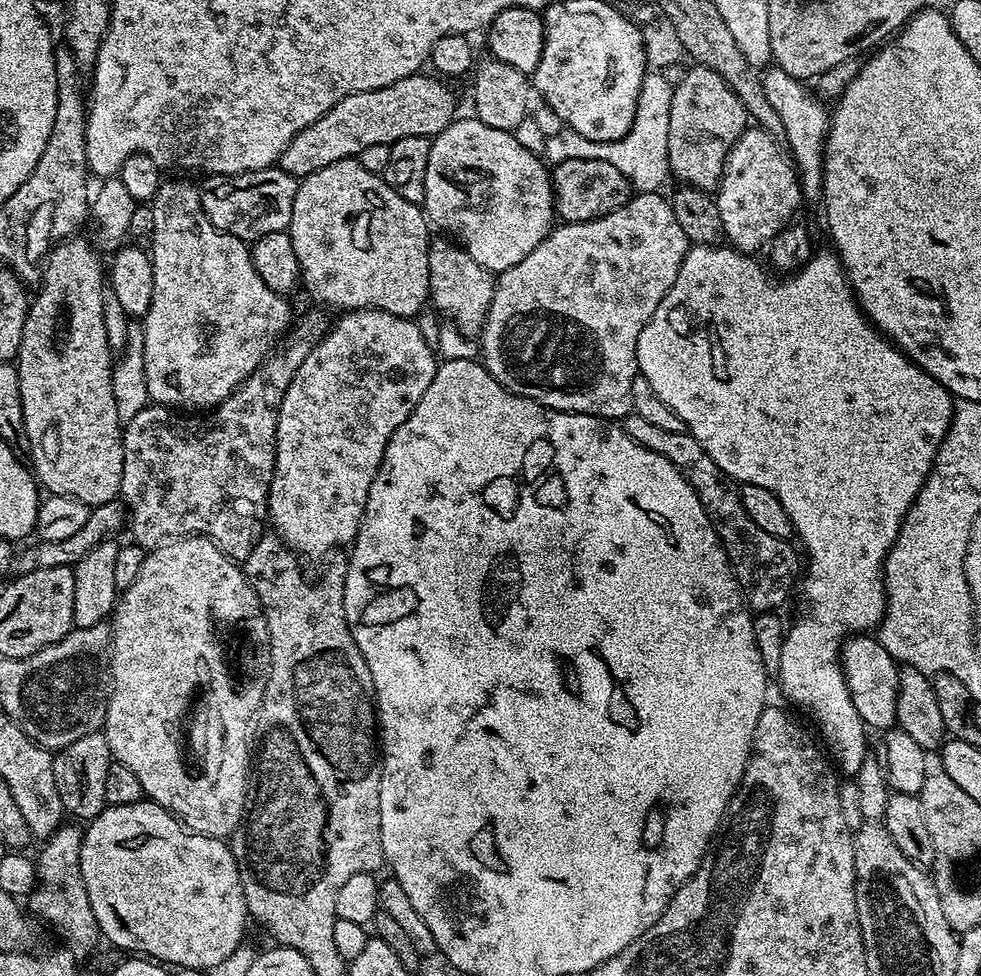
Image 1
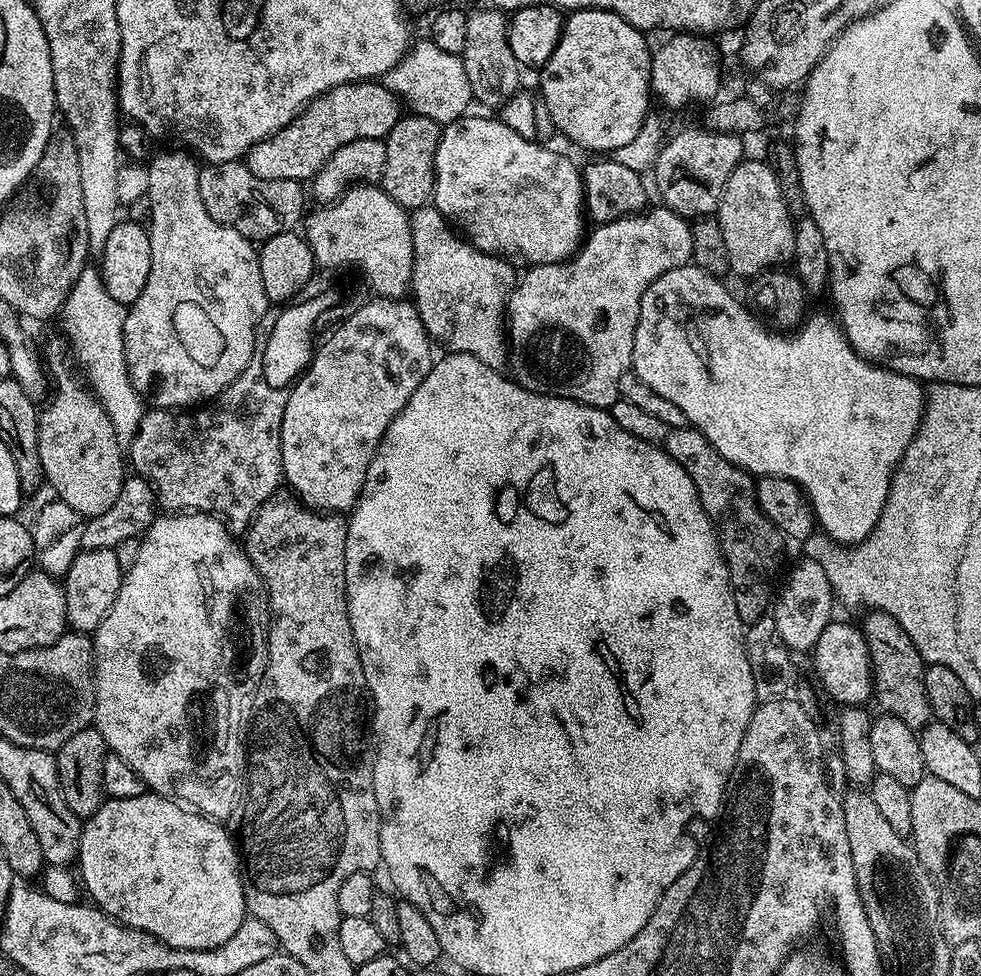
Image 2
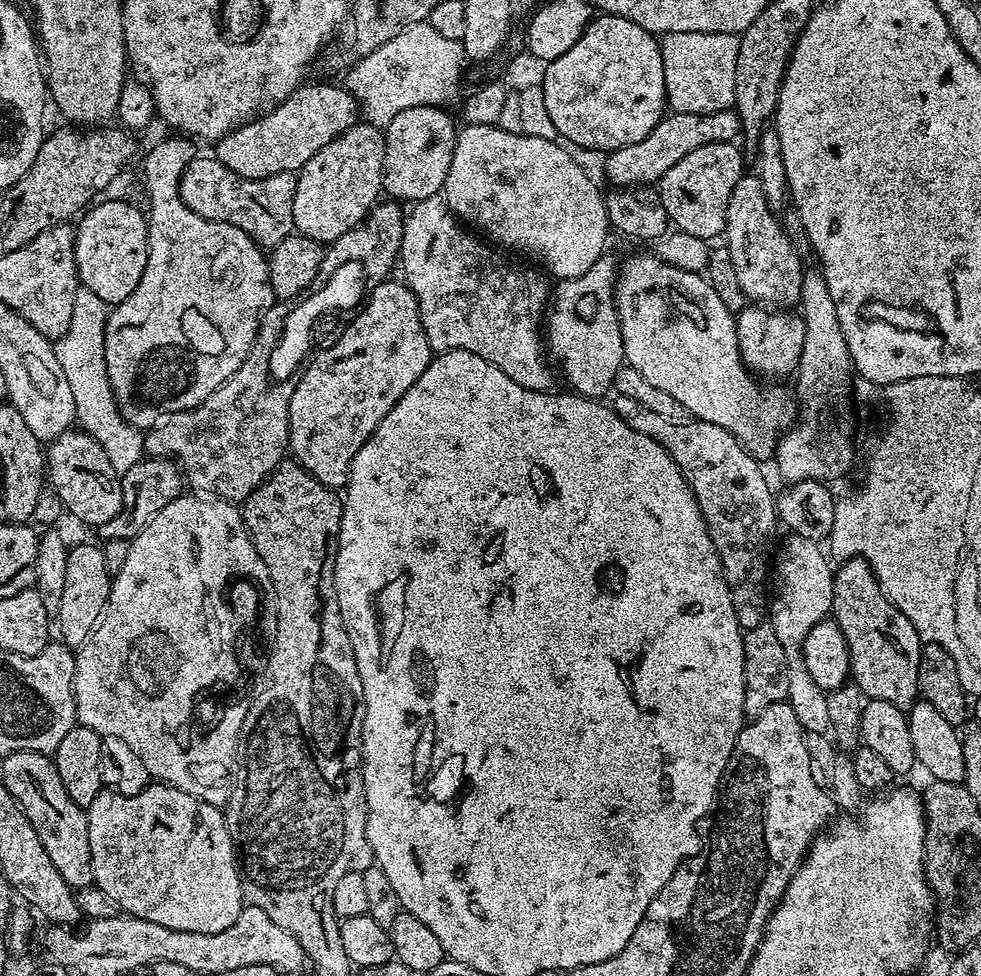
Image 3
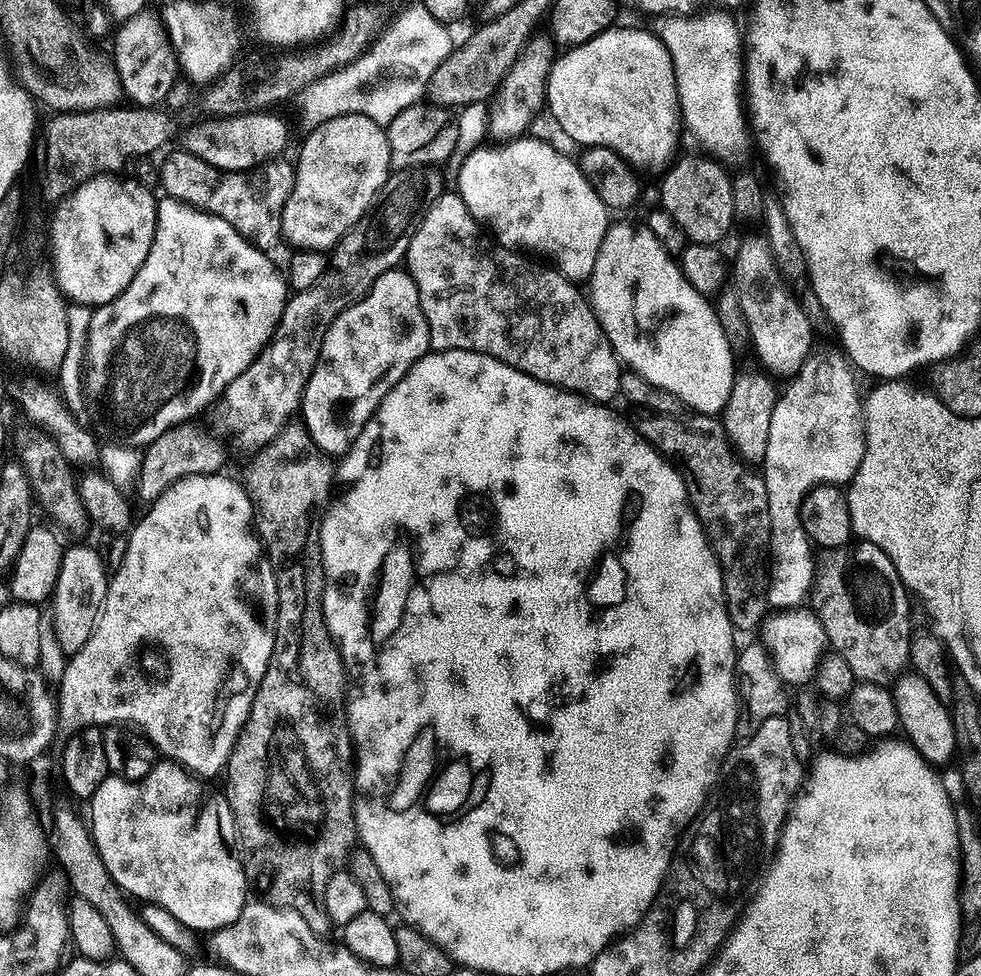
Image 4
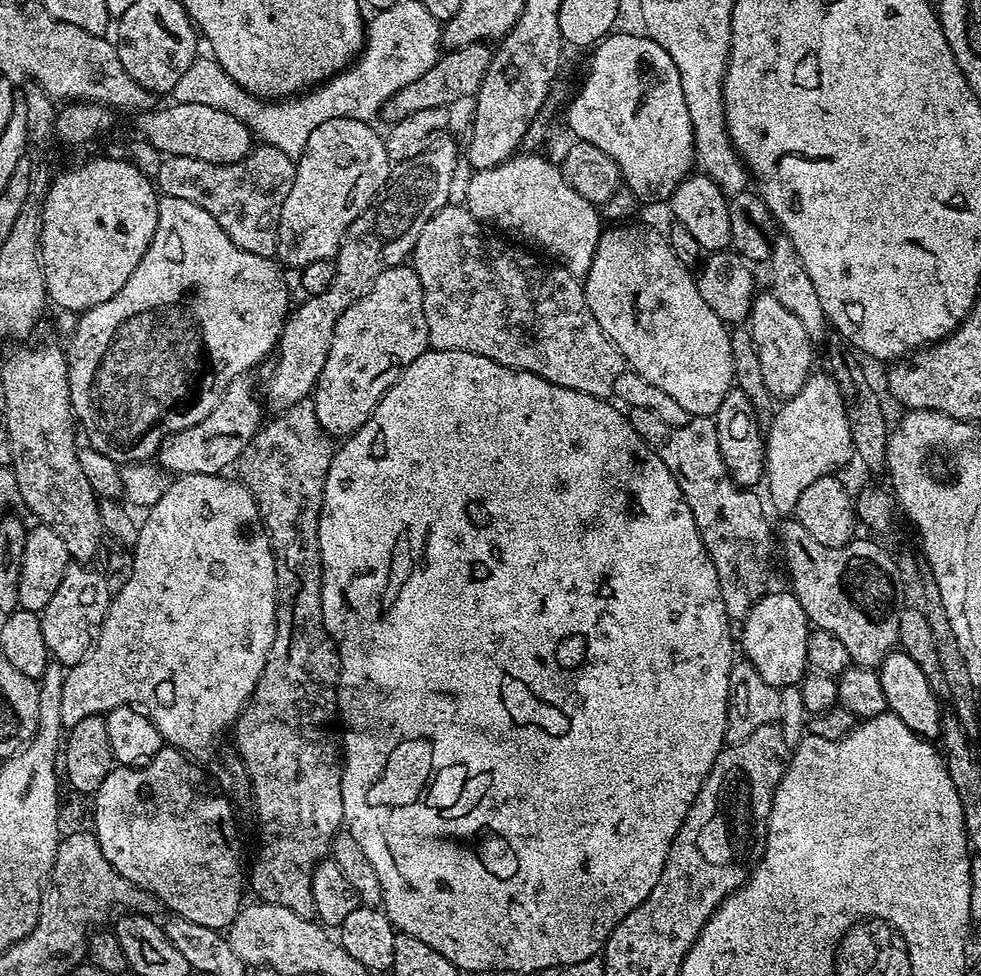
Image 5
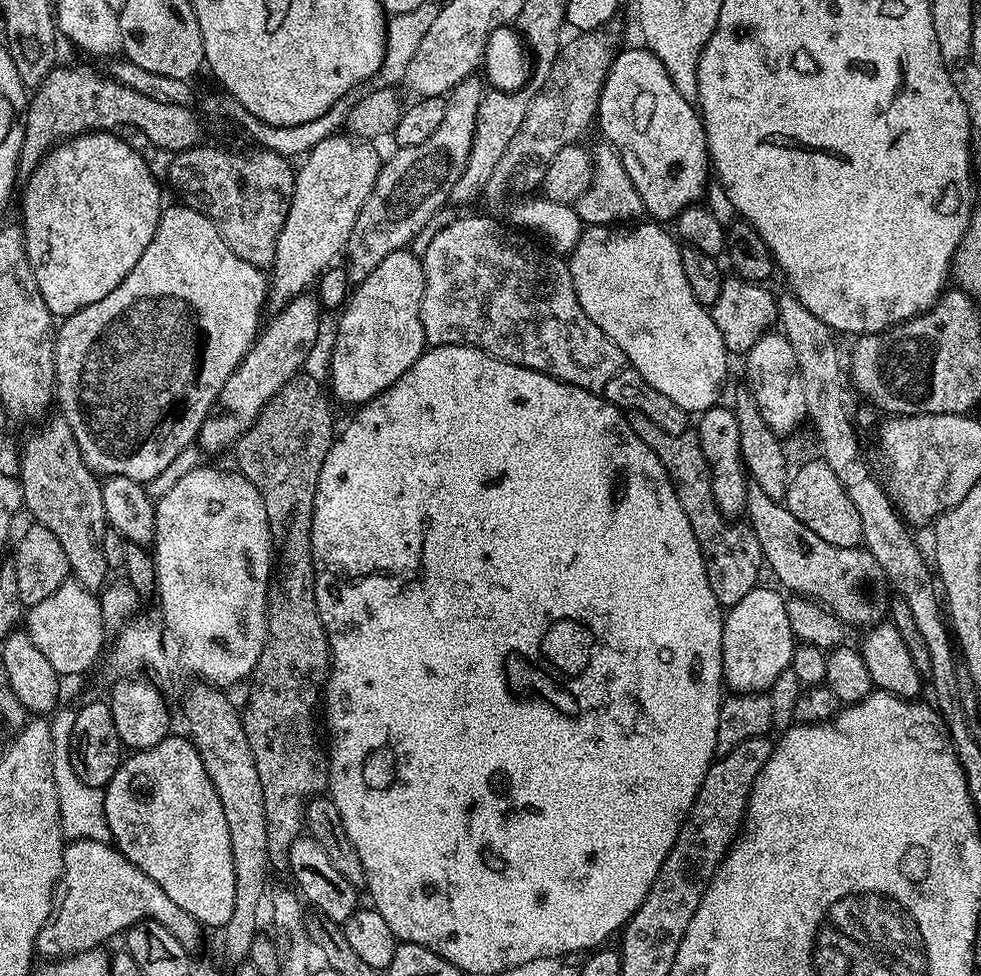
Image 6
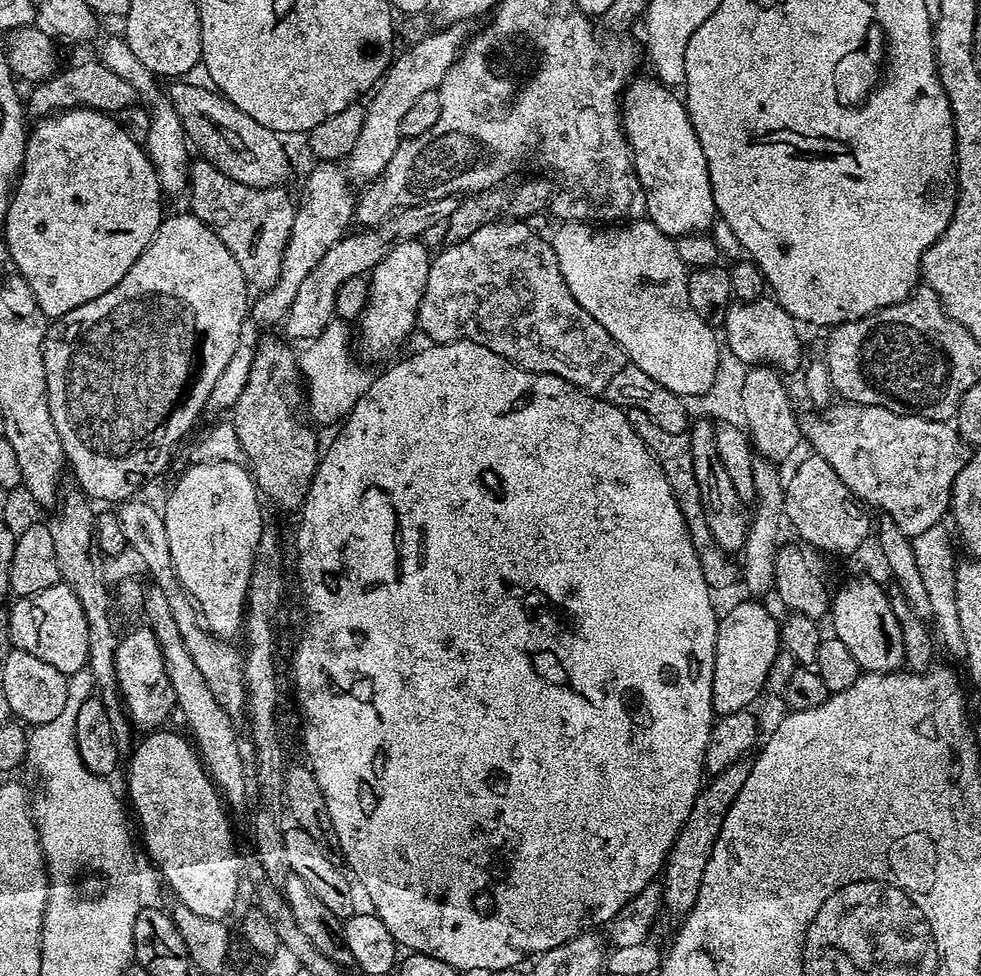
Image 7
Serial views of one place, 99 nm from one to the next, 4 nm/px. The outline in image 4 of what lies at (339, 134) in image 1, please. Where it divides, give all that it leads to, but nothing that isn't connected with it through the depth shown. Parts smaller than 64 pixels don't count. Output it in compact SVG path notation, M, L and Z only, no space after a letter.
M265 110L246 113L243 116L222 116L219 118L204 118L201 124L196 124L188 132L186 151L202 158L202 162L210 162L220 173L249 172L251 168L258 168L285 155L284 147L288 144L288 124L280 116L275 116L275 111Z

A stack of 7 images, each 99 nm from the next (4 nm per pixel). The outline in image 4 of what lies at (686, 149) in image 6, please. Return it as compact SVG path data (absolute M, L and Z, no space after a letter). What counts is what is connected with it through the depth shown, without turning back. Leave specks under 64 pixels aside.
M610 27L590 38L590 42L557 55L548 75L547 111L558 118L559 125L579 146L608 147L629 164L640 168L667 165L673 159L672 151L676 148L676 131L682 128L674 62L670 62L666 46L655 31L620 27Z

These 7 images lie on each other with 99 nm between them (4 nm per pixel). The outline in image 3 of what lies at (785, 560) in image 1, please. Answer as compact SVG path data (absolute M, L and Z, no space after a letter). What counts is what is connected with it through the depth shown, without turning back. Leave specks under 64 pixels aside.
M616 396L614 407L622 422L630 426L630 430L638 434L646 434L646 438L654 438L658 446L665 448L672 461L679 466L680 473L686 478L698 502L698 510L706 522L706 530L714 542L714 550L720 559L726 586L734 602L734 614L738 618L741 629L747 630L765 623L766 613L770 608L770 565L774 560L772 539L776 536L776 528L778 529L778 517L776 496L768 485L763 470L760 469L761 461L751 456L734 434L730 434L728 430L722 430L722 426L714 426L714 422L702 422L695 418L667 420L663 414L654 414L654 410L646 410L640 407L638 402L634 402L634 398L625 396Z

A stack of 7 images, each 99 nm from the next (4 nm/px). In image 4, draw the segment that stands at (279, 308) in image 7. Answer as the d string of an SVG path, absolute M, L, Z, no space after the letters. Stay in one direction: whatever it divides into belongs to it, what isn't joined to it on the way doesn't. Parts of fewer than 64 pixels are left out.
M346 114L342 117L334 117L329 120L322 120L320 124L311 129L312 133L304 140L300 148L300 157L294 160L296 169L296 181L290 190L290 198L286 198L286 206L282 210L282 236L285 241L289 240L293 249L319 248L321 250L335 249L337 242L350 231L359 220L368 215L373 204L376 203L376 196L382 190L382 186L388 181L392 163L390 162L390 142L385 125L371 121L365 114Z

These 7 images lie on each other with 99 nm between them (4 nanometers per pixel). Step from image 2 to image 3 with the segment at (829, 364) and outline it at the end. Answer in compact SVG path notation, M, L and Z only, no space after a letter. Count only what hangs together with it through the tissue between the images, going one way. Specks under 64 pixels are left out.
M655 254L632 256L625 264L623 261L619 265L614 281L614 299L627 367L638 370L638 374L642 374L646 382L658 386L658 390L666 390L666 394L678 398L689 417L714 422L714 426L722 426L722 430L734 434L751 456L765 458L775 453L786 428L784 419L788 416L788 400L780 388L763 392L755 384L753 373L745 368L740 357L735 315L722 306L722 298L714 294L701 273L675 268Z

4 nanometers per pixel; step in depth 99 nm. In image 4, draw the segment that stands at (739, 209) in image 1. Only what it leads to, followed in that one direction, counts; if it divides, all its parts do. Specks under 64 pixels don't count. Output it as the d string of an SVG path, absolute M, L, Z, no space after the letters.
M763 235L748 236L737 246L734 287L742 298L742 314L746 314L751 347L756 347L765 369L778 372L783 378L795 375L814 348L814 329L806 316L806 310L802 310L799 295L795 291L792 293L787 282L785 273Z

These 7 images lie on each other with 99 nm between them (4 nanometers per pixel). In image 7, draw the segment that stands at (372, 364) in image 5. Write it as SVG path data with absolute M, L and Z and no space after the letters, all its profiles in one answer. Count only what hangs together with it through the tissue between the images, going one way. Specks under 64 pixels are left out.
M423 239L407 240L392 245L392 249L371 269L368 280L368 305L360 316L360 342L371 351L376 360L398 347L404 339L418 328L418 313L422 294L426 290L426 278L430 274L432 256Z

